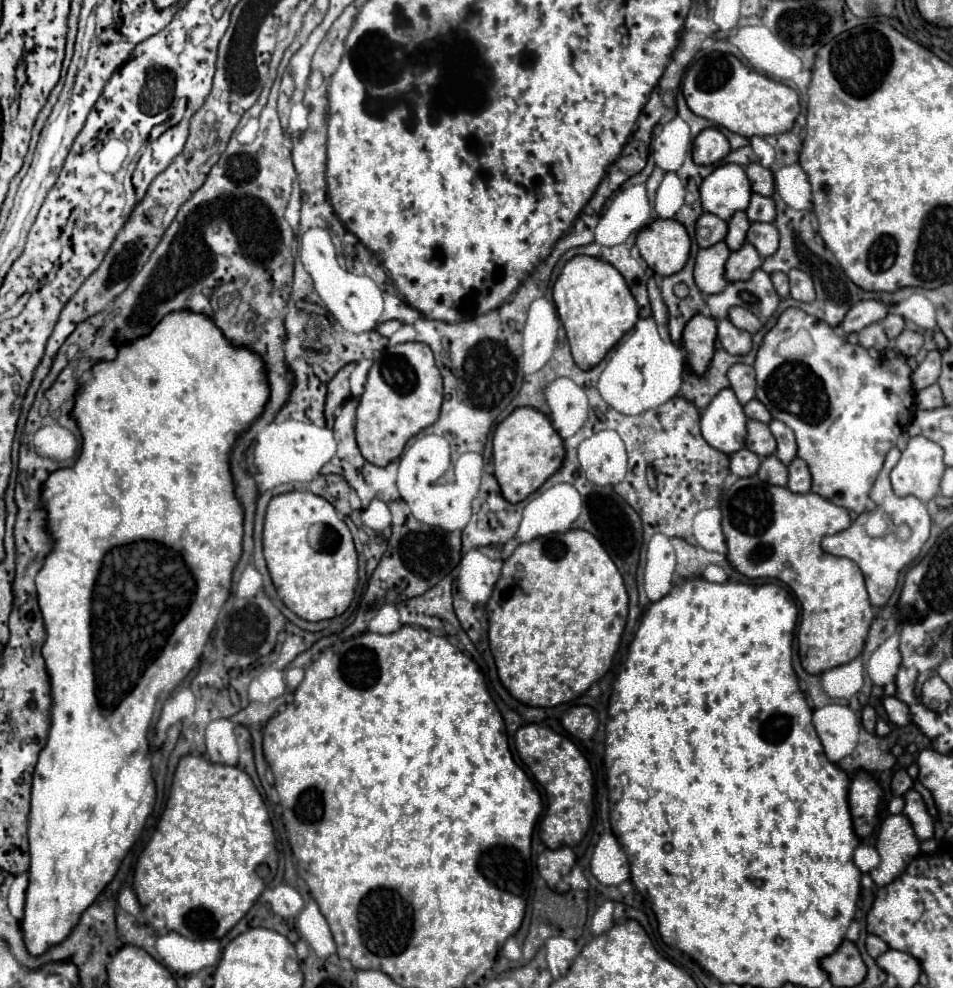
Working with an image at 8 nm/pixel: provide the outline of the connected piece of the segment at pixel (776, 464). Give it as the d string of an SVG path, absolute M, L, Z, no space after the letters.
M768 455L768 457L764 457L762 463L760 463L758 477L760 477L760 481L764 481L764 483L786 485L786 481L788 481L788 467L786 467L784 463L780 463L776 455Z

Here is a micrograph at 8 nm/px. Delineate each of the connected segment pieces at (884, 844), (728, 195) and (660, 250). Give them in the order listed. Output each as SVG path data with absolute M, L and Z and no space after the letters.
M888 815L882 821L876 851L882 861L870 871L870 877L878 887L884 887L892 883L904 871L908 861L920 853L920 841L916 839L906 815Z
M718 165L700 185L702 207L720 219L730 219L736 211L746 211L750 203L750 181L740 165Z
M656 219L638 233L636 247L656 275L668 277L684 267L690 253L690 237L678 221Z

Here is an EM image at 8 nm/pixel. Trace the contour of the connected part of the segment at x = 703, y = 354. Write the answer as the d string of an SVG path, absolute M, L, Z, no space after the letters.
M696 313L682 331L682 349L686 353L686 365L696 371L696 375L704 375L708 371L708 363L714 355L716 343L716 321L706 317L704 313Z

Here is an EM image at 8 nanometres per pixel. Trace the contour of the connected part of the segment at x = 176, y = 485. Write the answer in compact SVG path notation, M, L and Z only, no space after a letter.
M194 311L168 313L148 335L144 335L144 339L136 339L136 343L120 347L116 359L108 363L96 363L96 367L92 367L92 377L94 379L80 387L80 395L76 391L74 409L70 411L70 417L76 421L82 433L82 453L78 455L72 467L52 471L52 475L48 475L48 479L40 487L48 533L54 541L52 551L46 555L44 565L36 575L38 605L46 629L42 657L50 677L52 707L46 747L44 751L40 751L34 771L28 829L30 883L26 889L22 929L26 947L32 955L42 955L48 947L66 939L66 935L78 923L80 913L88 909L98 897L98 893L112 881L120 861L134 845L136 837L140 835L146 823L146 817L154 807L156 783L148 757L148 727L152 723L152 717L162 711L162 705L170 697L170 693L196 667L204 645L208 643L208 637L218 621L218 615L230 597L232 571L242 555L244 511L240 511L240 503L236 503L236 495L232 495L232 471L228 467L228 455L232 453L232 443L236 443L236 435L240 435L244 427L250 427L260 417L260 411L264 411L264 403L268 403L268 379L264 379L264 363L260 363L260 355L252 355L252 351L244 351L244 347L232 347L232 343L228 343L228 339L220 335L216 323L208 319L208 315L200 315Z

